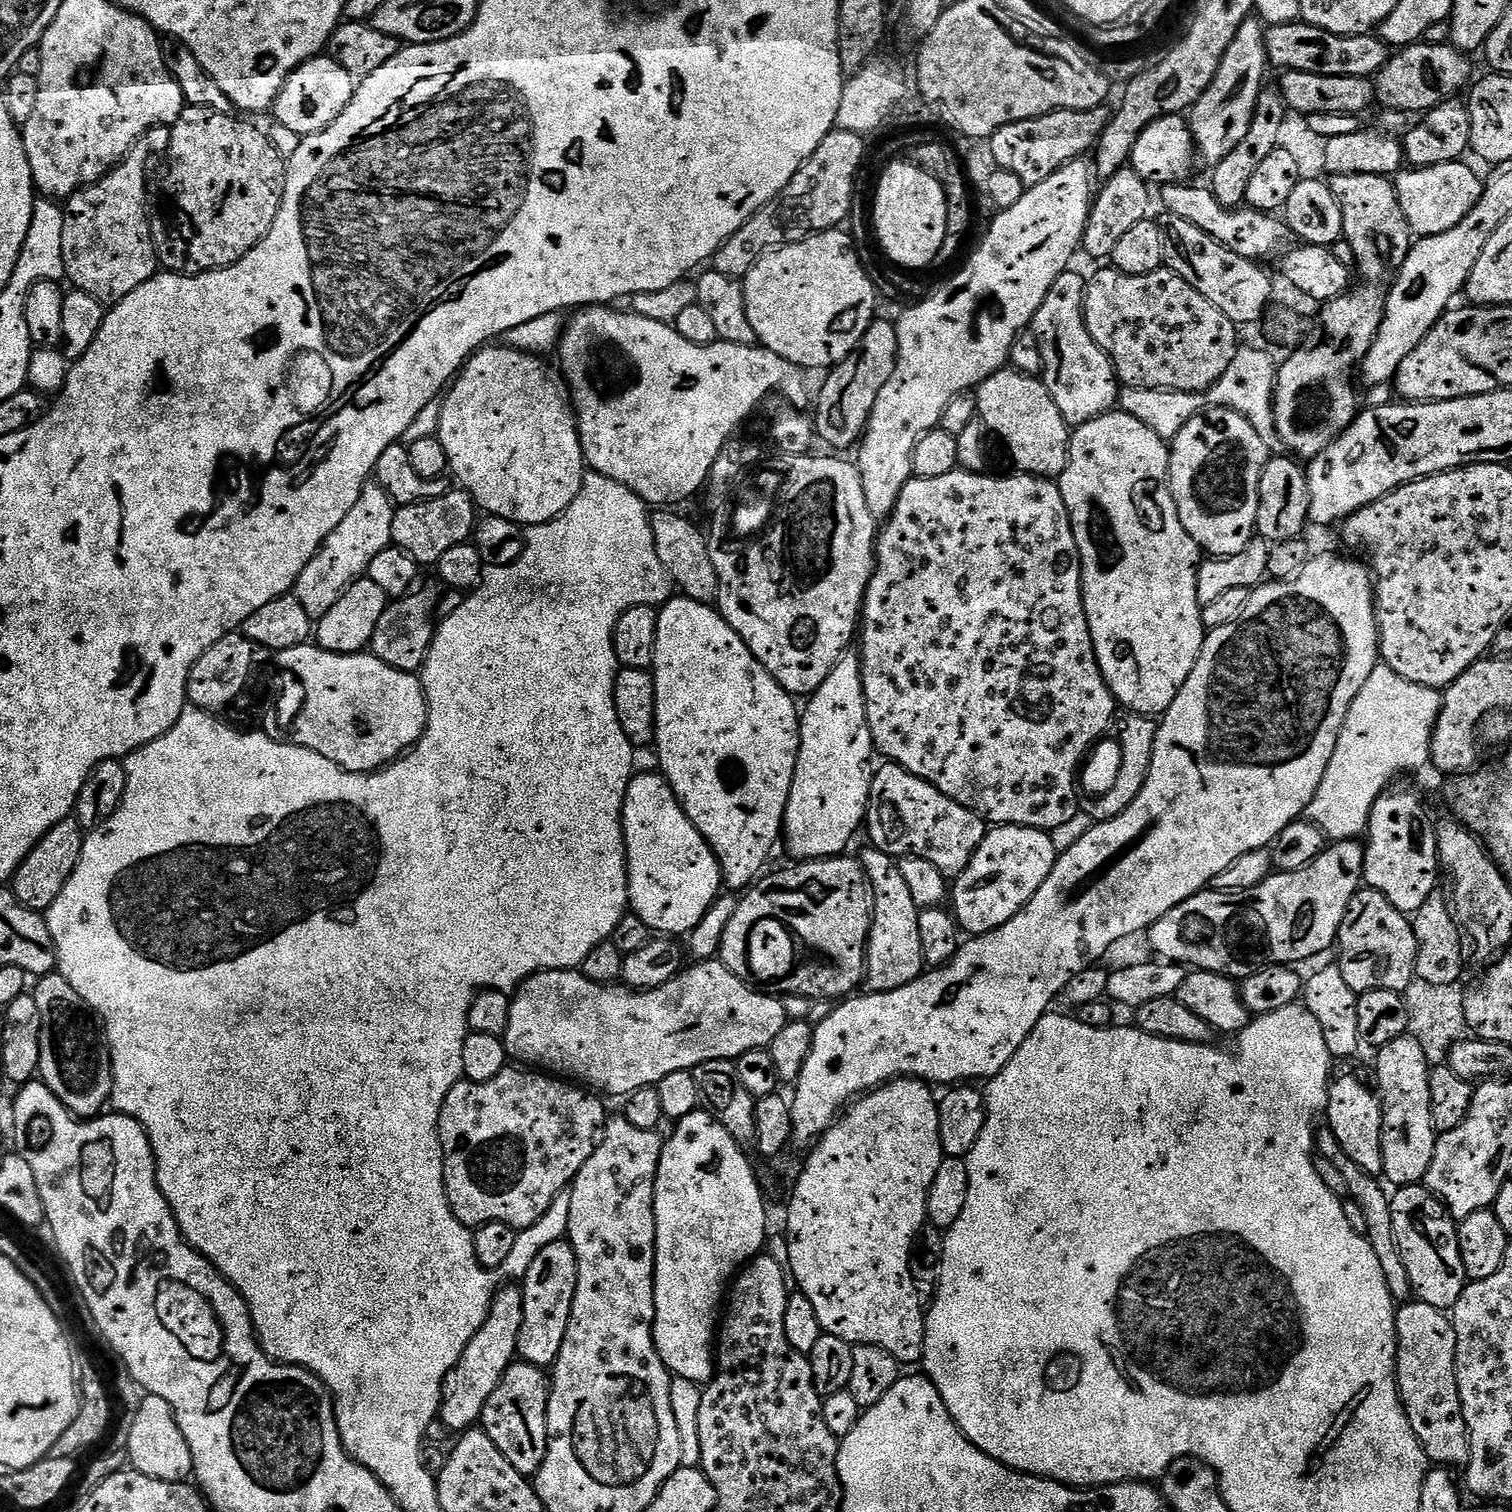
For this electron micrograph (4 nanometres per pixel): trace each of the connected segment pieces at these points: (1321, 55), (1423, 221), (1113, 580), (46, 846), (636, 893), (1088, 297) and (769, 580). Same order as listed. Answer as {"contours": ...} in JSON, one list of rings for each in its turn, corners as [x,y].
{"contours":[[[[1303,22],[1269,27],[1264,33],[1264,45],[1273,69],[1350,78],[1375,77],[1386,66],[1390,55],[1390,46],[1379,35],[1339,36]]],[[[1465,162],[1430,166],[1429,168],[1413,168],[1401,171],[1395,177],[1398,202],[1402,206],[1402,214],[1406,214],[1408,227],[1417,237],[1446,234],[1446,230],[1454,230],[1466,214],[1478,202],[1484,189],[1484,181],[1470,165]]],[[[1113,410],[1107,412],[1104,416],[1099,416],[1090,422],[1086,422],[1081,426],[1081,428],[1077,428],[1071,433],[1068,442],[1068,465],[1066,466],[1066,470],[1063,474],[1058,477],[1060,493],[1066,502],[1066,510],[1072,519],[1074,538],[1076,539],[1076,545],[1080,551],[1080,589],[1084,591],[1084,609],[1086,610],[1086,618],[1088,619],[1090,634],[1092,635],[1092,641],[1094,642],[1096,661],[1102,670],[1102,678],[1108,683],[1108,689],[1112,691],[1112,697],[1115,698],[1117,705],[1119,705],[1121,709],[1128,708],[1124,710],[1127,710],[1129,713],[1137,716],[1150,716],[1153,718],[1159,717],[1163,714],[1164,711],[1174,702],[1174,698],[1178,698],[1178,690],[1182,690],[1182,686],[1186,682],[1186,678],[1190,678],[1190,670],[1194,670],[1194,662],[1198,662],[1198,654],[1202,650],[1204,637],[1206,635],[1206,629],[1204,627],[1204,623],[1202,622],[1202,614],[1200,613],[1202,606],[1198,602],[1198,574],[1196,573],[1202,563],[1202,549],[1200,549],[1200,547],[1194,542],[1194,538],[1190,538],[1190,534],[1182,526],[1182,522],[1178,518],[1178,506],[1174,506],[1174,498],[1172,497],[1170,486],[1168,485],[1169,451],[1169,445],[1162,438],[1158,438],[1158,434],[1154,434],[1154,430],[1150,430],[1150,426],[1142,426],[1142,422],[1138,422],[1138,418],[1134,418],[1130,414],[1126,414],[1125,412],[1121,412],[1119,410]]],[[[68,817],[49,830],[23,860],[12,879],[12,891],[16,899],[27,908],[46,912],[65,888],[70,874],[77,868],[84,845],[85,831],[75,817]]],[[[659,771],[633,775],[624,799],[624,854],[628,858],[628,902],[653,933],[687,937],[722,892],[720,864],[712,847],[682,810]]],[[[1100,266],[1097,268],[1100,269],[1092,277],[1090,275],[1087,277],[1084,286],[1084,321],[1090,330],[1090,338],[1094,338],[1096,345],[1111,358],[1112,365],[1116,371],[1116,379],[1120,381],[1123,387],[1204,393],[1207,388],[1214,386],[1214,382],[1218,382],[1222,378],[1222,374],[1226,374],[1227,368],[1230,367],[1230,362],[1234,362],[1234,354],[1238,347],[1238,341],[1236,341],[1238,326],[1233,320],[1226,318],[1226,314],[1222,314],[1222,310],[1218,310],[1218,306],[1214,306],[1214,302],[1210,302],[1205,296],[1198,294],[1198,290],[1194,290],[1194,286],[1190,286],[1190,282],[1186,282],[1166,266],[1159,268],[1156,272],[1142,274],[1141,276],[1131,276],[1125,272],[1119,272],[1118,269],[1111,266]]],[[[801,454],[791,457],[792,481],[788,488],[784,488],[784,504],[780,504],[780,516],[776,516],[776,528],[760,540],[760,544],[754,545],[749,552],[743,552],[736,556],[716,556],[714,566],[717,568],[717,582],[719,584],[718,611],[733,630],[746,642],[746,646],[754,654],[754,658],[772,677],[774,677],[786,691],[796,698],[807,698],[826,682],[830,670],[839,662],[841,656],[849,651],[851,642],[858,632],[858,621],[862,616],[864,595],[868,584],[872,580],[872,573],[876,567],[876,542],[878,539],[878,520],[870,514],[870,506],[866,506],[866,494],[862,490],[862,478],[860,469],[855,463],[848,460],[839,460],[839,455],[812,456],[813,454]]]]}

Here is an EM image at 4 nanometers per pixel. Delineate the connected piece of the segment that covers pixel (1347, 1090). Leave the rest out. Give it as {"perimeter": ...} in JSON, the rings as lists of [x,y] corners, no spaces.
{"perimeter":[[[1340,1076],[1328,1085],[1328,1107],[1326,1109],[1327,1127],[1332,1129],[1338,1146],[1366,1174],[1379,1177],[1384,1171],[1382,1158],[1382,1126],[1384,1110],[1380,1107],[1380,1097],[1371,1087],[1367,1088],[1356,1076]]]}

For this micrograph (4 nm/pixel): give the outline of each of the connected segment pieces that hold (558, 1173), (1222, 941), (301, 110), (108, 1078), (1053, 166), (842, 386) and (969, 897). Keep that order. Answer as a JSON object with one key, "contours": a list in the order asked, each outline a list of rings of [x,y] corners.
{"contours":[[[[520,1066],[503,1068],[490,1082],[475,1084],[461,1079],[455,1084],[442,1106],[440,1141],[444,1147],[444,1185],[458,1222],[473,1230],[490,1222],[502,1222],[517,1230],[534,1226],[550,1210],[554,1198],[576,1179],[578,1170],[590,1162],[590,1154],[598,1150],[610,1119],[599,1098],[587,1087]]],[[[1359,839],[1338,840],[1329,843],[1314,862],[1293,872],[1273,871],[1258,886],[1245,892],[1218,892],[1205,890],[1186,898],[1170,910],[1146,933],[1148,944],[1164,962],[1175,962],[1192,970],[1213,972],[1237,982],[1272,966],[1300,966],[1303,960],[1312,960],[1336,943],[1342,918],[1348,903],[1362,887],[1364,879],[1364,844]]],[[[327,54],[315,56],[305,64],[299,64],[286,78],[274,105],[275,123],[287,126],[302,138],[326,130],[350,106],[357,81],[338,61]]],[[[59,974],[35,981],[34,995],[42,1013],[42,1054],[39,1079],[77,1118],[95,1118],[112,1099],[112,1049],[88,1004]]],[[[1104,106],[1090,110],[1063,108],[1002,126],[1002,130],[998,130],[990,138],[990,150],[994,150],[996,167],[1018,174],[1025,186],[1046,182],[1050,174],[1070,162],[1087,157],[1095,149],[1102,130],[1110,119],[1110,112],[1106,109]]],[[[877,318],[872,321],[872,325],[866,330],[866,334],[860,339],[860,344],[848,357],[836,365],[827,373],[824,385],[820,388],[820,397],[815,397],[814,408],[814,432],[824,444],[829,444],[829,449],[840,450],[836,448],[848,448],[857,443],[863,437],[864,429],[868,427],[868,419],[872,417],[874,402],[878,402],[878,394],[882,394],[882,386],[890,382],[890,374],[894,374],[894,366],[898,362],[898,334],[896,333],[895,323],[890,319],[883,320]]],[[[1013,824],[989,827],[966,870],[955,877],[950,888],[950,908],[957,924],[974,937],[1010,922],[1038,894],[1042,882],[1050,878],[1057,855],[1051,835],[1043,828]]]]}

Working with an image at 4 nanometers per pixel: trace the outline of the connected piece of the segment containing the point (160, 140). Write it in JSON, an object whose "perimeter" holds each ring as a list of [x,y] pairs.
{"perimeter":[[[165,126],[162,128],[152,128],[149,132],[140,139],[137,144],[128,151],[128,157],[120,163],[117,168],[113,168],[111,172],[107,172],[104,177],[98,182],[89,184],[87,188],[82,188],[74,195],[69,196],[66,203],[63,205],[65,226],[63,227],[62,237],[62,255],[65,262],[65,277],[70,281],[73,289],[90,294],[105,306],[115,306],[122,302],[122,298],[126,298],[130,294],[134,294],[134,290],[138,290],[138,286],[142,286],[158,272],[158,244],[152,241],[152,224],[148,221],[148,163],[151,162],[152,156],[167,153],[170,146],[170,138],[172,137],[171,127]]]}

